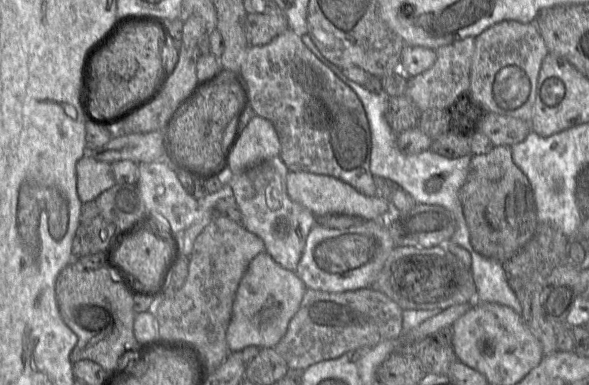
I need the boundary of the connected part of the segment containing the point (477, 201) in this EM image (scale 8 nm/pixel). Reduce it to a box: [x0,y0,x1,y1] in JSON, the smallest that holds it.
[458,146,538,264]

